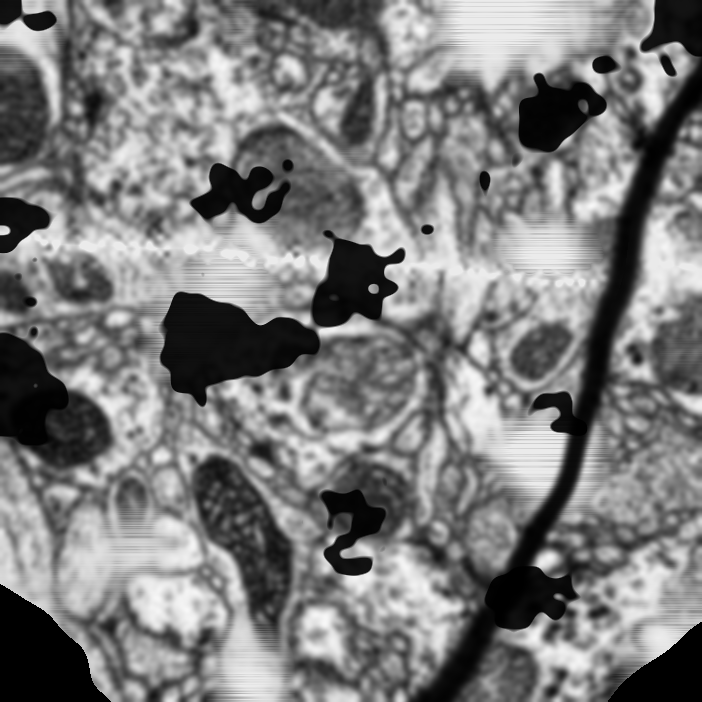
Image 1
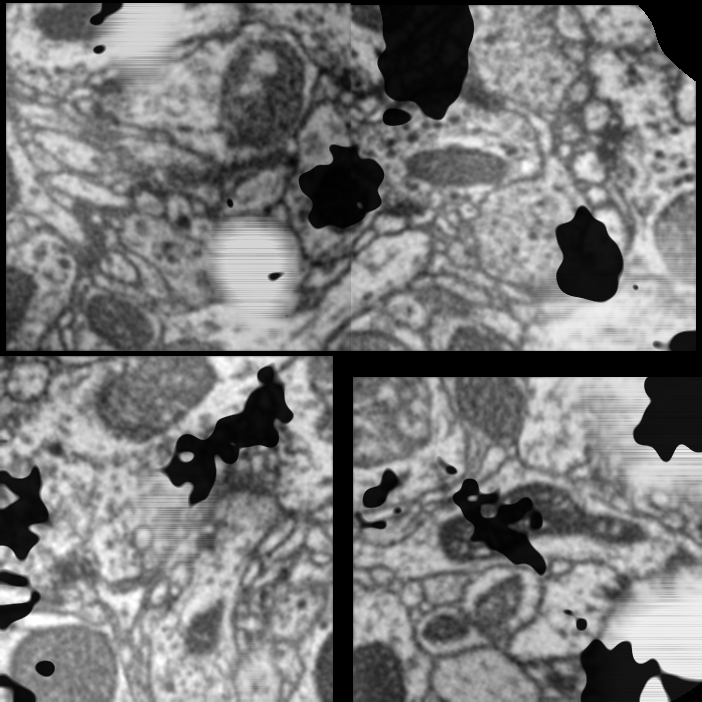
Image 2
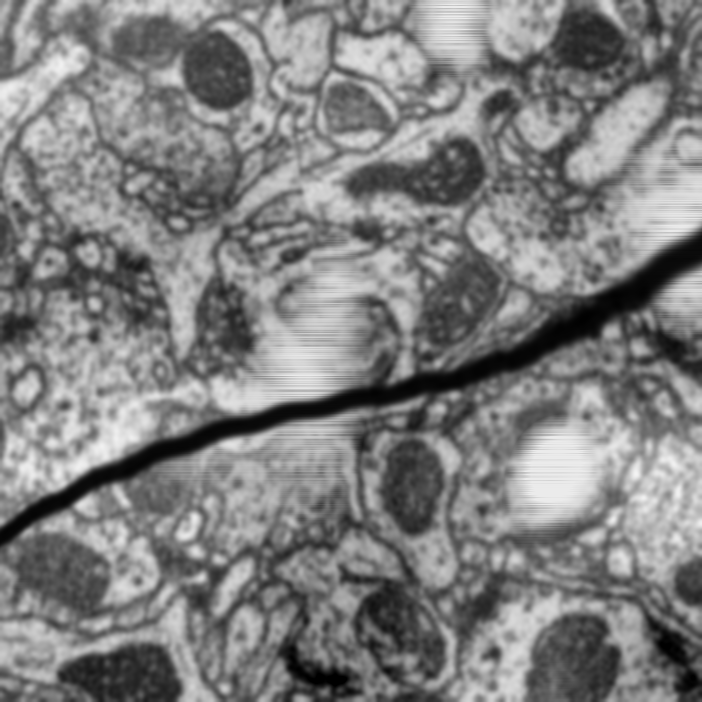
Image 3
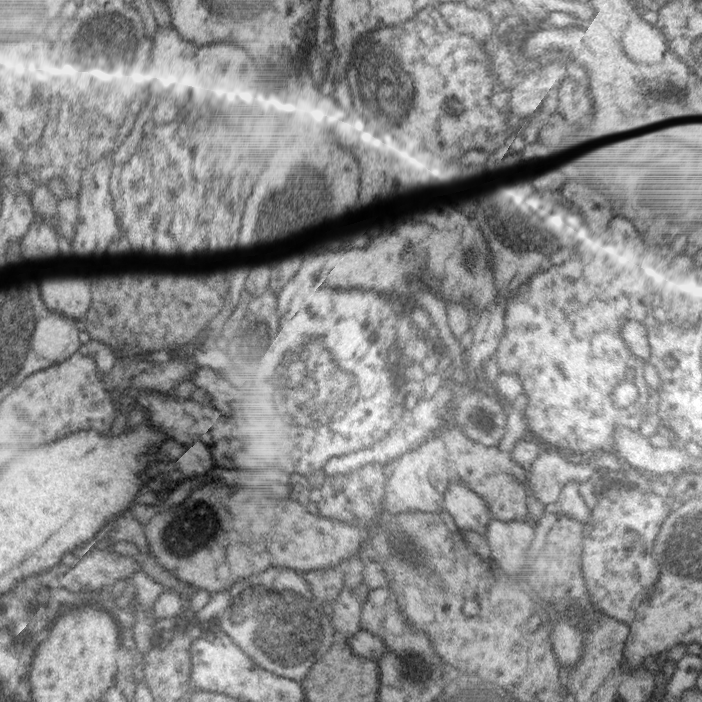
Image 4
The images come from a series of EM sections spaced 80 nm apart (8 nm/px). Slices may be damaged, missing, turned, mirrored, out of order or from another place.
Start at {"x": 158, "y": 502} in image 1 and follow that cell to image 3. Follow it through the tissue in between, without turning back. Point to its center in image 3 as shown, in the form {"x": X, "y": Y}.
{"x": 315, "y": 151}

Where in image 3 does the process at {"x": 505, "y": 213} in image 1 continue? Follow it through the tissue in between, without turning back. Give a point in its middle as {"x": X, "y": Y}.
{"x": 359, "y": 554}

